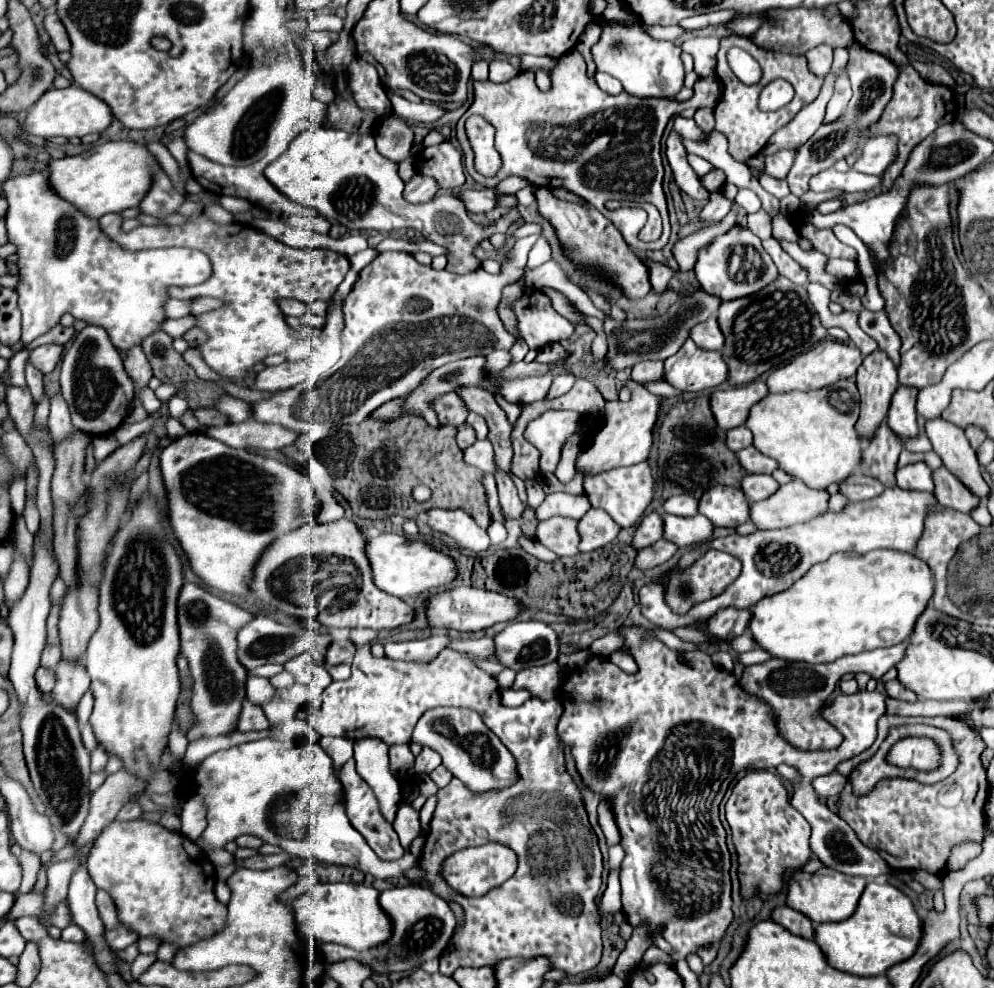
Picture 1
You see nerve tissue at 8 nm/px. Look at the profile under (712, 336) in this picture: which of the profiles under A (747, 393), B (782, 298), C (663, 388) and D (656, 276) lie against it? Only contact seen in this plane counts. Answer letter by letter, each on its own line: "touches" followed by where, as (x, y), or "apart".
A: apart
B: touches (721, 331)
C: apart
D: apart

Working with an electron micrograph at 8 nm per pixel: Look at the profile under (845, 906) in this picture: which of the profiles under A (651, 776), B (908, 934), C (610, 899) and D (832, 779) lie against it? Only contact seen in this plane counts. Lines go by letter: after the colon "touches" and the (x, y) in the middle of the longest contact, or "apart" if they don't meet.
A: touches (846, 874)
B: touches (851, 914)
C: apart
D: apart

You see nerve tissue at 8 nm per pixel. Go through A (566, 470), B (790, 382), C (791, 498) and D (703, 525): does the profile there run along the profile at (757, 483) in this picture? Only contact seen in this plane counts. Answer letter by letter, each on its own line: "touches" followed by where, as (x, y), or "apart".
A: apart
B: apart
C: touches (766, 497)
D: apart

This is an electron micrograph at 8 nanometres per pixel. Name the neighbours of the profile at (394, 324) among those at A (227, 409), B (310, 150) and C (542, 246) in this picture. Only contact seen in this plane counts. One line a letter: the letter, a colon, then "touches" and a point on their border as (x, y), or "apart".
A: touches (252, 411)
B: touches (461, 273)
C: touches (530, 249)

